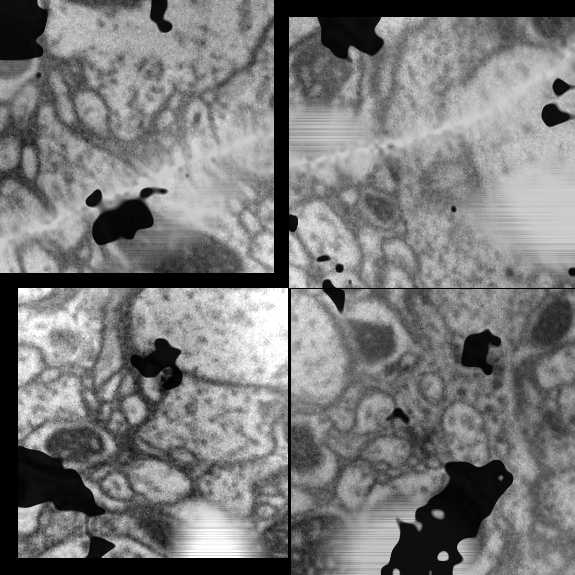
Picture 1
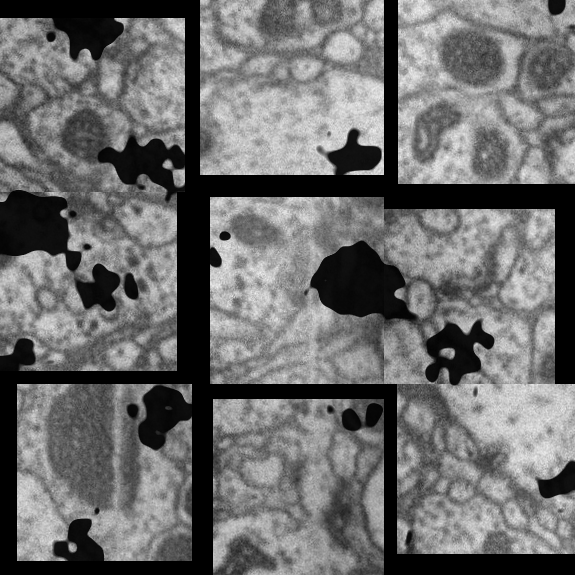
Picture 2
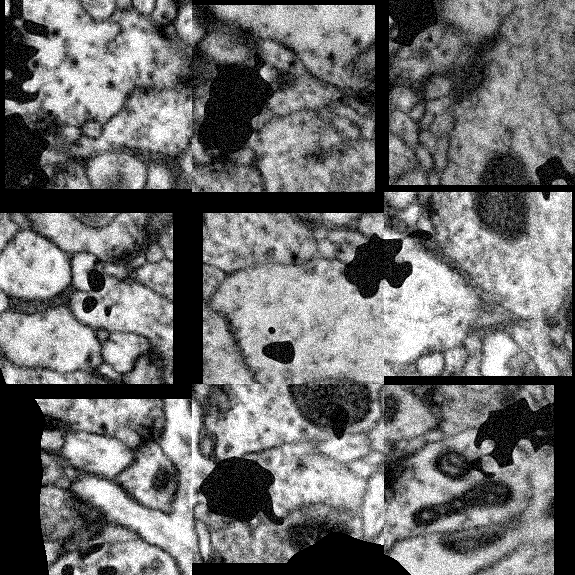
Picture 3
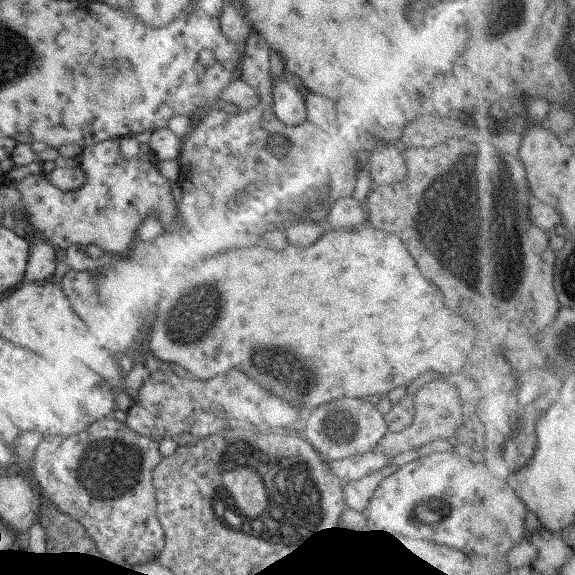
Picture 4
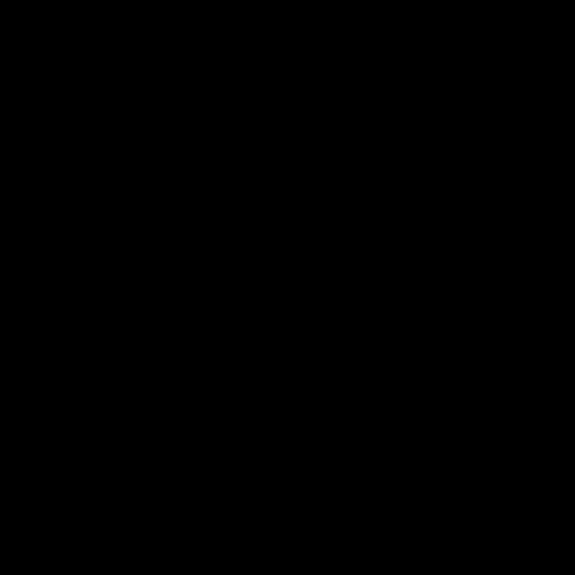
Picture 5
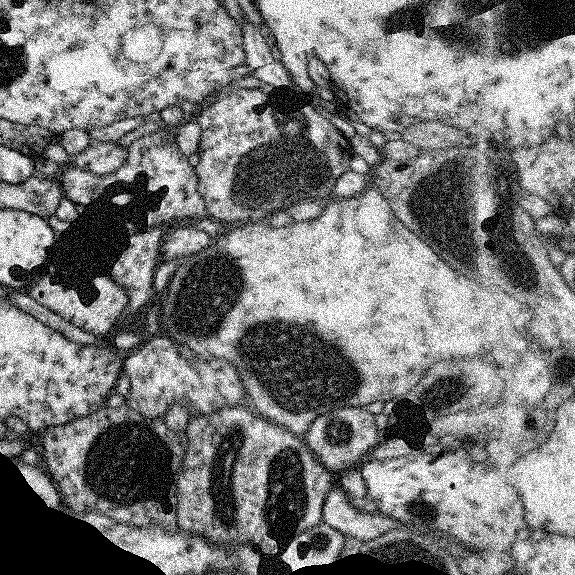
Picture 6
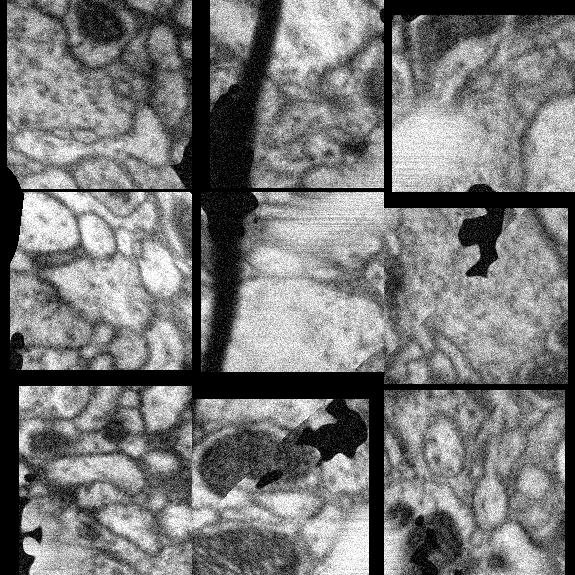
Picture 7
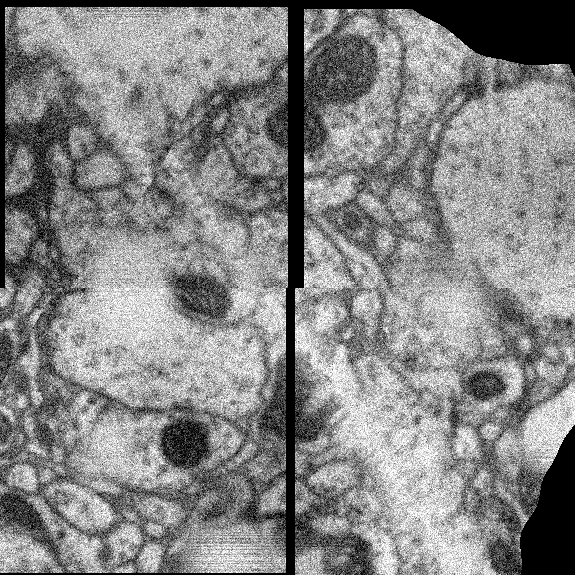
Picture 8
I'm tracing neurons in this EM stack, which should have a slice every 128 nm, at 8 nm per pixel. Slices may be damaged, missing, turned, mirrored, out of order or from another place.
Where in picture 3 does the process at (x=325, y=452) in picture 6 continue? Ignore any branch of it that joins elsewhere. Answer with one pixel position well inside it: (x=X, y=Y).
(x=392, y=414)

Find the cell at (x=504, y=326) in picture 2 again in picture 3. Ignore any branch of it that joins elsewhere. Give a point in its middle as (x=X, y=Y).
(x=218, y=371)

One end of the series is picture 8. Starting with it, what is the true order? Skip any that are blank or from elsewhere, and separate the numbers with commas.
8, 1, 7, 3, 2, 4, 6

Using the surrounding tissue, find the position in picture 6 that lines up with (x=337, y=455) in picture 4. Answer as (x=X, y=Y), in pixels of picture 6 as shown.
(x=334, y=447)

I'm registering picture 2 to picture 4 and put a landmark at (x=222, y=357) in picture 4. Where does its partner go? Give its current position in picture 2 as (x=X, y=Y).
(x=425, y=5)

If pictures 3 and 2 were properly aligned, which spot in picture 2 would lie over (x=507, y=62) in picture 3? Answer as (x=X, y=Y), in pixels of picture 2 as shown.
(x=288, y=325)

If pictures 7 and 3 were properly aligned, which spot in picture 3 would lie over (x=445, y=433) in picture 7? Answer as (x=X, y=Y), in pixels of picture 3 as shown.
(x=477, y=391)

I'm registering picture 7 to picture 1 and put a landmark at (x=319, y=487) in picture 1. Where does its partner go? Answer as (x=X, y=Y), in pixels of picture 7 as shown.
(x=287, y=488)

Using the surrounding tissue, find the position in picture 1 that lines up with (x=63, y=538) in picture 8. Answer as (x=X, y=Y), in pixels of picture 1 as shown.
(x=170, y=530)

